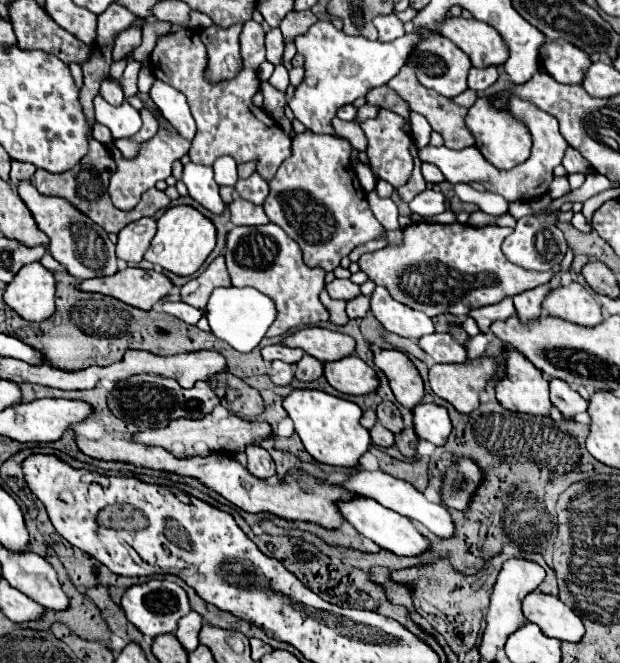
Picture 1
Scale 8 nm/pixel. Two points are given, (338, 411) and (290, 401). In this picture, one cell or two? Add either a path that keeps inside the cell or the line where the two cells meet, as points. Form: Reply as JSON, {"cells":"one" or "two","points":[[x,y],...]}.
{"cells":"one","points":[[314,413]]}

